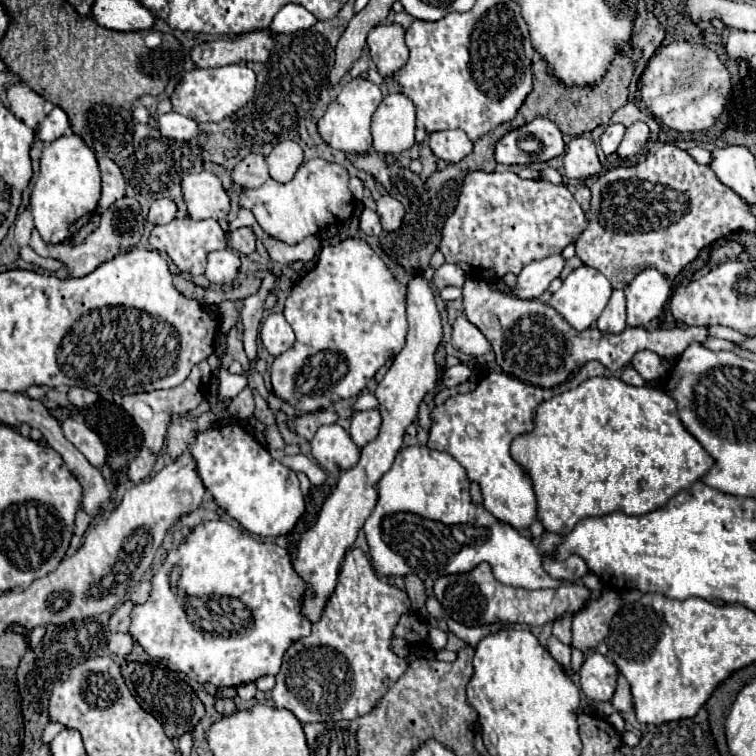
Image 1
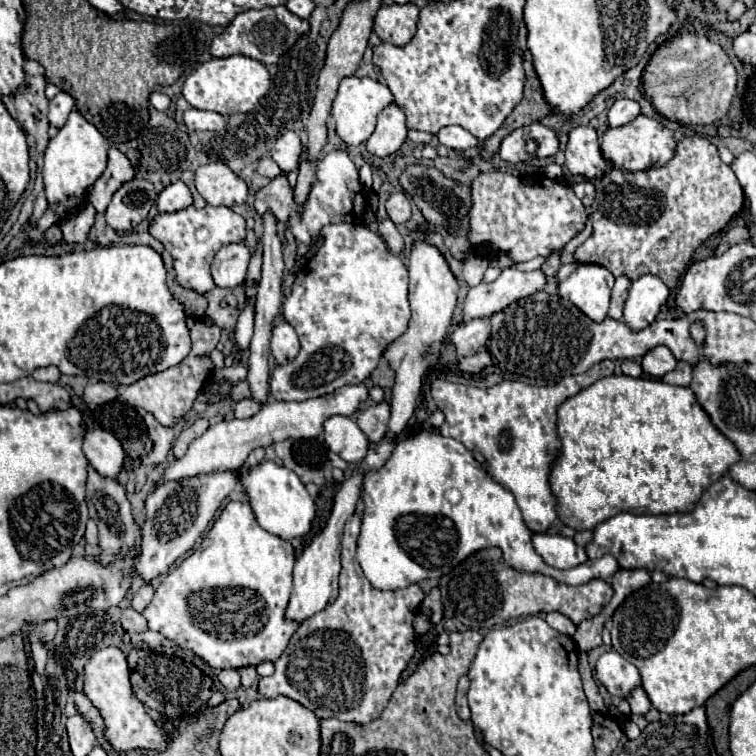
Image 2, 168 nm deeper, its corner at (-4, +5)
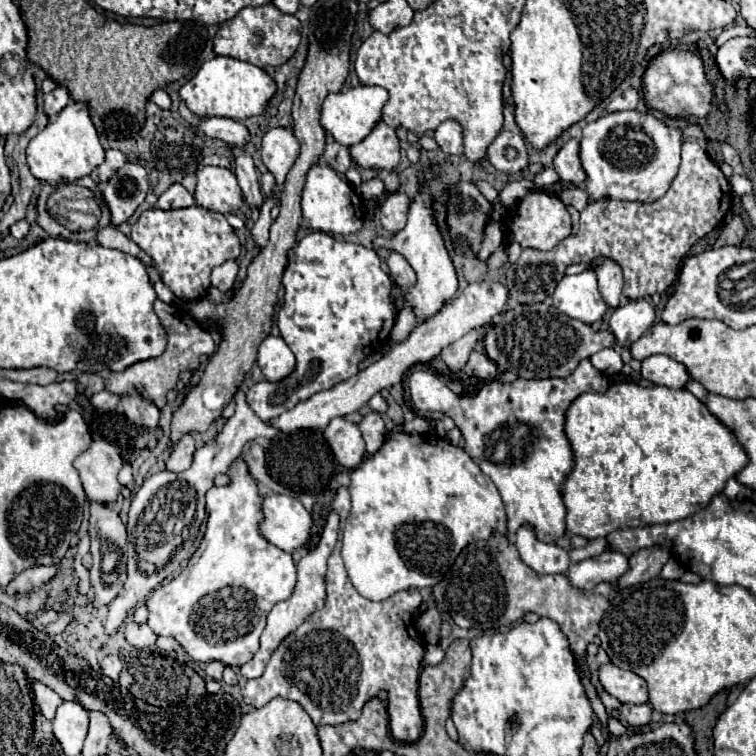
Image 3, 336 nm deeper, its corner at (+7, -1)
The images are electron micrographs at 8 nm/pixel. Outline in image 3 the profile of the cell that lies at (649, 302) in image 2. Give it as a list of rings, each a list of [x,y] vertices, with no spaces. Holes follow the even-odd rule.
[[[628,300],[612,312],[610,330],[620,346],[630,346],[654,324],[654,318],[656,314],[648,300]]]

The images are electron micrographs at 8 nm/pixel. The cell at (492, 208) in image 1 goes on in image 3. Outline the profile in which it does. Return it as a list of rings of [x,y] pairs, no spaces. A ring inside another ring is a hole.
[[[530,190],[518,204],[514,210],[512,220],[506,224],[504,230],[504,240],[508,244],[520,244],[522,248],[532,248],[532,250],[552,250],[558,242],[562,242],[564,238],[570,236],[572,232],[572,222],[570,222],[570,214],[566,210],[566,206],[562,204],[560,198],[550,196],[542,190]]]

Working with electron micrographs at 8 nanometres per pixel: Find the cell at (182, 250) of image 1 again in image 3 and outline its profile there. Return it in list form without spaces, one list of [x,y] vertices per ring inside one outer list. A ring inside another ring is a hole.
[[[200,206],[182,210],[146,210],[136,224],[132,224],[132,240],[154,258],[162,282],[174,292],[174,296],[186,302],[198,300],[208,292],[212,268],[226,260],[234,260],[240,254],[240,240],[224,214]]]

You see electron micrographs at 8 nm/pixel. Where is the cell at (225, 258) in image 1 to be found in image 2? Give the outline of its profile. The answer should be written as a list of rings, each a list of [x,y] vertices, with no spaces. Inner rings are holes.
[[[229,244],[221,248],[211,264],[213,280],[219,288],[235,288],[245,282],[251,254],[245,244]]]

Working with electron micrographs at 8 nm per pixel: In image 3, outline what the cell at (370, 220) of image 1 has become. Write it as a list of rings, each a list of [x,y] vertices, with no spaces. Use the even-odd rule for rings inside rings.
[[[390,252],[390,256],[388,256],[386,264],[388,264],[390,274],[392,274],[392,278],[394,278],[394,282],[396,282],[398,286],[408,288],[408,286],[412,286],[412,284],[414,284],[416,276],[414,276],[414,272],[412,272],[410,264],[406,262],[406,258],[404,258],[402,254],[398,254],[398,252]]]

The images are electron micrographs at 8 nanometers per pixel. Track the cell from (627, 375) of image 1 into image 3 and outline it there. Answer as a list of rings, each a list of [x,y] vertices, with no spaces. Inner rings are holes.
[[[604,348],[604,350],[596,352],[596,356],[592,356],[590,362],[606,376],[614,376],[622,370],[622,358],[614,348]]]

